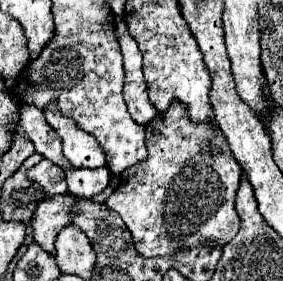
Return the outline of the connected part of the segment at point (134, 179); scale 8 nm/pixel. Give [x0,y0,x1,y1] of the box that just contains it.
[106,101,242,257]

